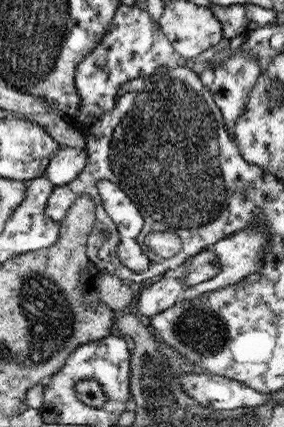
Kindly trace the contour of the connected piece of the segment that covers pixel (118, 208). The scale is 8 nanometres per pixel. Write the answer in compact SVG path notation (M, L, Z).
M105 180L100 187L104 208L118 226L120 234L120 242L116 245L118 258L134 272L146 270L150 266L151 259L142 252L142 246L148 234L148 227L143 226L144 221L138 207L118 184Z

